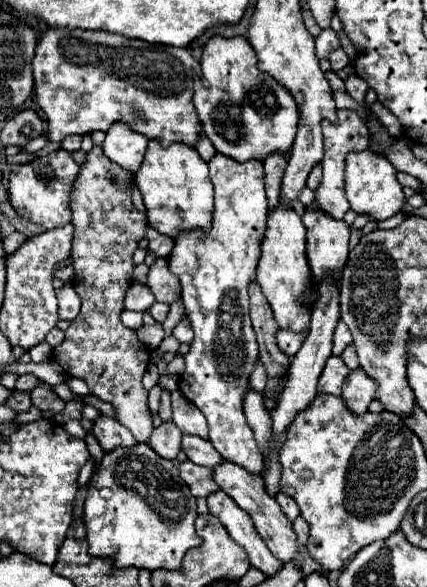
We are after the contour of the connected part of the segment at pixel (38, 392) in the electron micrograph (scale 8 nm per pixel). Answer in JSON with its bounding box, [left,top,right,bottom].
[32,384,66,414]

